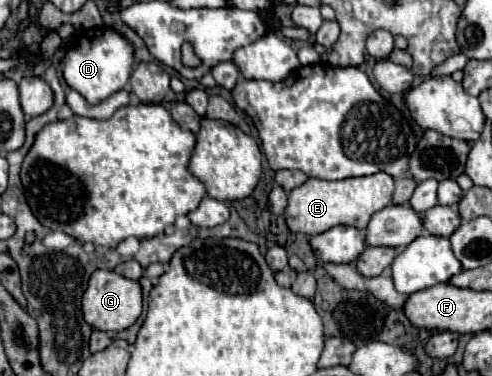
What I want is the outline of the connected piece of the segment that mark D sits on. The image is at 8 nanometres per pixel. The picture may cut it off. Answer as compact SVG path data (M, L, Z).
M98 27L98 29L90 29L88 33L76 35L68 41L62 75L70 89L78 91L92 105L98 105L112 93L124 89L124 85L132 75L132 65L134 65L132 41L120 35L112 27Z

